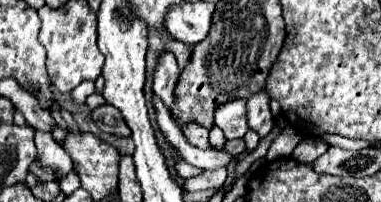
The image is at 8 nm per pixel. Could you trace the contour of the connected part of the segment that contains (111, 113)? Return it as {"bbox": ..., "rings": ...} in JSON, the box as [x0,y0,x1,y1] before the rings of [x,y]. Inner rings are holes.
{"bbox":[91,103,131,135],"rings":[[[105,103],[105,105],[99,105],[91,111],[91,119],[97,123],[99,129],[103,129],[105,133],[113,133],[113,135],[131,135],[131,131],[127,129],[119,109],[115,109],[113,105]]]}

